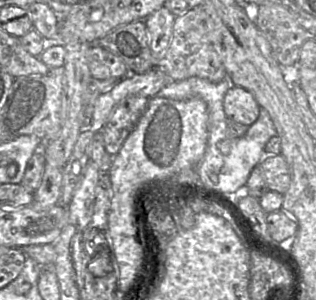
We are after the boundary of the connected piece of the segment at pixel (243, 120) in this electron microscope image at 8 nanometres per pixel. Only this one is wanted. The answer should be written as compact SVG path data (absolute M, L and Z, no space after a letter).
M236 86L227 91L223 101L224 112L229 120L250 126L259 117L261 108L254 96Z

